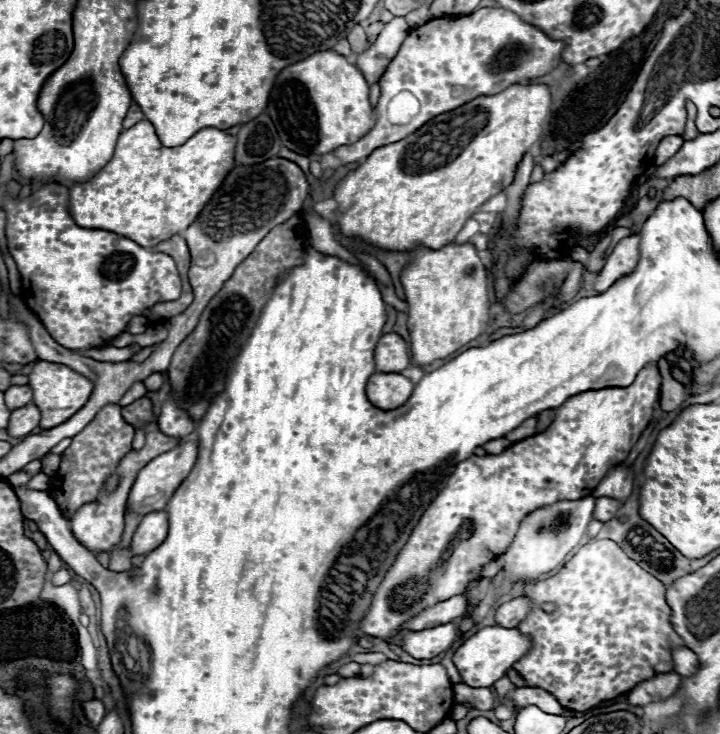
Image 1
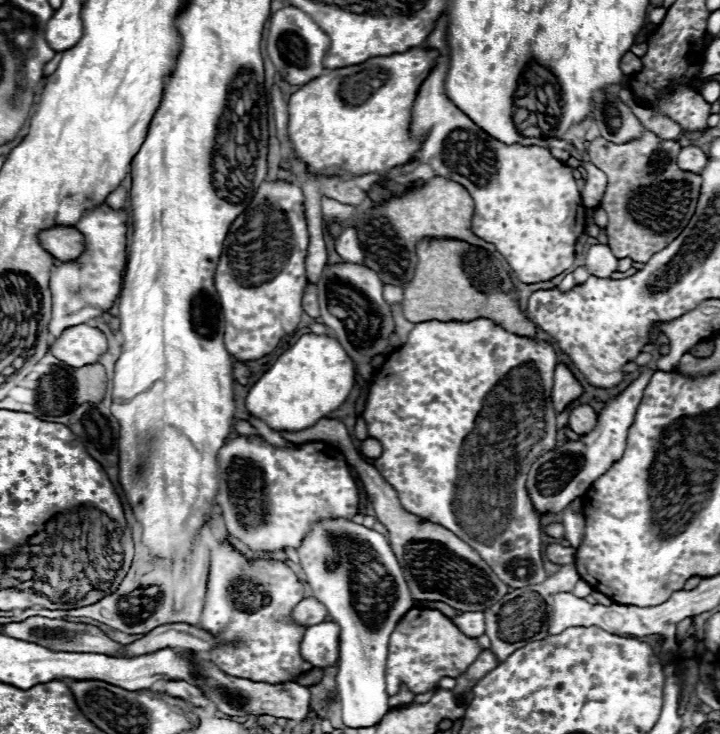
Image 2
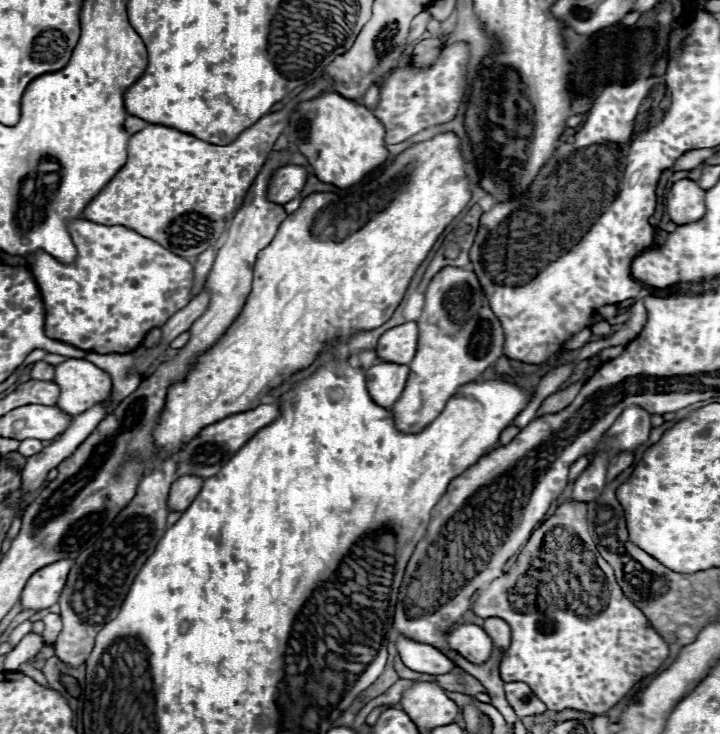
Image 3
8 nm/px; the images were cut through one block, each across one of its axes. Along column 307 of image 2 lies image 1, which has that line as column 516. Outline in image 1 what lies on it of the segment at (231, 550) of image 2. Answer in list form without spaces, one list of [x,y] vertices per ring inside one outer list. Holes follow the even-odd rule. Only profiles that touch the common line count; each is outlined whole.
[[[594,540],[584,544],[558,574],[524,584],[522,596],[532,602],[532,610],[518,624],[518,630],[524,636],[530,636],[532,646],[528,654],[514,664],[514,670],[530,688],[550,692],[564,708],[570,710],[586,712],[604,700],[618,698],[644,680],[674,672],[672,652],[686,646],[670,624],[672,610],[666,604],[666,588],[662,582],[658,582],[652,574],[646,574],[646,570],[642,570],[618,548],[616,542],[610,540]],[[544,602],[556,604],[556,610],[550,614],[544,612],[540,608]]]

